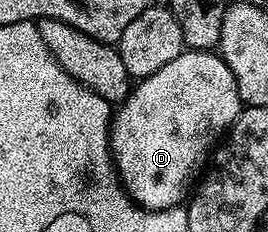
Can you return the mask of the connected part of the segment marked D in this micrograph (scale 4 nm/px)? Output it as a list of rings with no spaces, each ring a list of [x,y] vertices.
[[[41,18],[35,21],[35,24],[40,31],[40,38],[44,39],[44,44],[57,58],[61,68],[80,84],[100,94],[100,98],[107,100],[111,106],[117,106],[110,121],[110,154],[114,158],[118,178],[126,187],[127,194],[141,208],[149,208],[151,212],[179,207],[191,195],[190,179],[193,178],[194,172],[201,173],[207,167],[216,145],[230,131],[235,118],[244,107],[236,86],[236,78],[230,67],[223,62],[221,55],[214,50],[183,50],[176,58],[172,58],[172,62],[168,62],[168,66],[137,81],[133,85],[135,88],[130,92],[132,78],[113,45],[100,43],[58,19]]]

